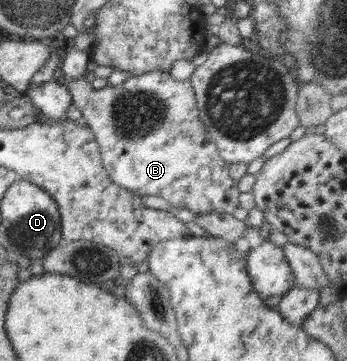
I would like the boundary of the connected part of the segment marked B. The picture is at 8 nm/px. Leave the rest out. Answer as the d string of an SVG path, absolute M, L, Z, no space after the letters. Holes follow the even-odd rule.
M153 70L147 74L130 77L119 86L95 90L90 77L67 81L58 80L72 96L72 104L81 111L87 127L95 135L95 141L100 147L100 156L109 178L119 186L134 192L139 196L161 196L173 207L187 208L196 214L220 213L233 215L239 207L239 189L237 182L229 174L230 162L221 159L217 146L210 138L208 130L200 121L199 109L190 80L179 82L169 73ZM201 168L211 168L207 178L199 178Z

